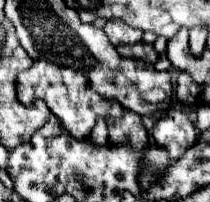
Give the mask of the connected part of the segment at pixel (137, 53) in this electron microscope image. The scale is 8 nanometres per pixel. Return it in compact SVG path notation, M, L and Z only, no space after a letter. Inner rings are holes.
M142 41L131 45L131 47L117 47L117 52L121 57L127 57L127 59L141 59L143 63L151 63L155 65L157 59L159 59L159 54L153 48L152 44L146 44Z

